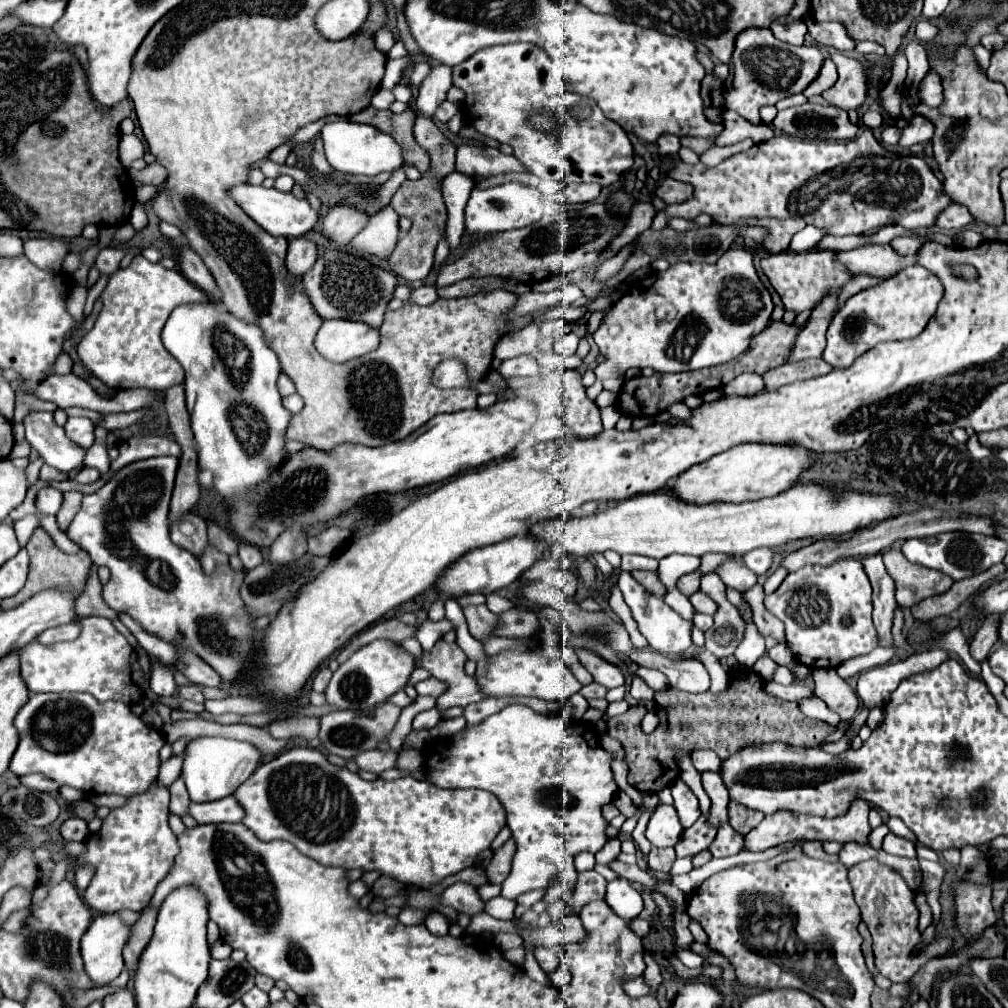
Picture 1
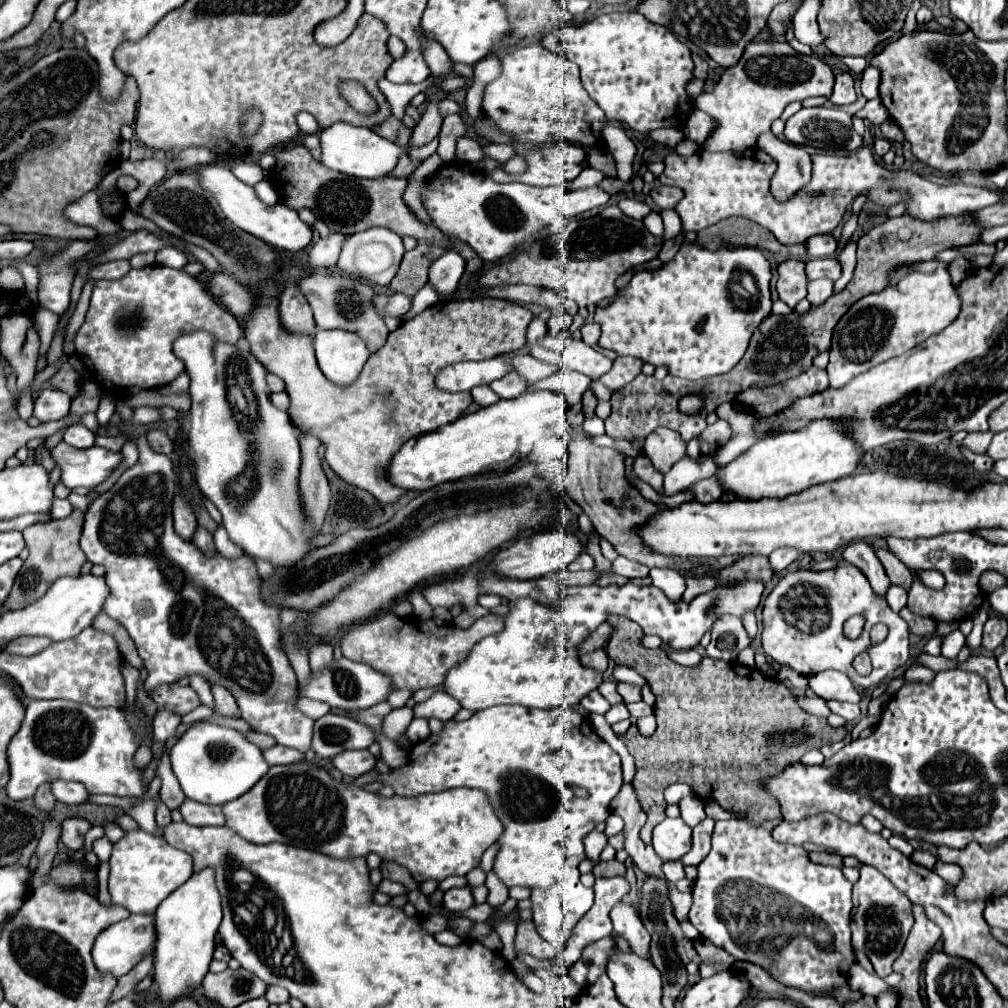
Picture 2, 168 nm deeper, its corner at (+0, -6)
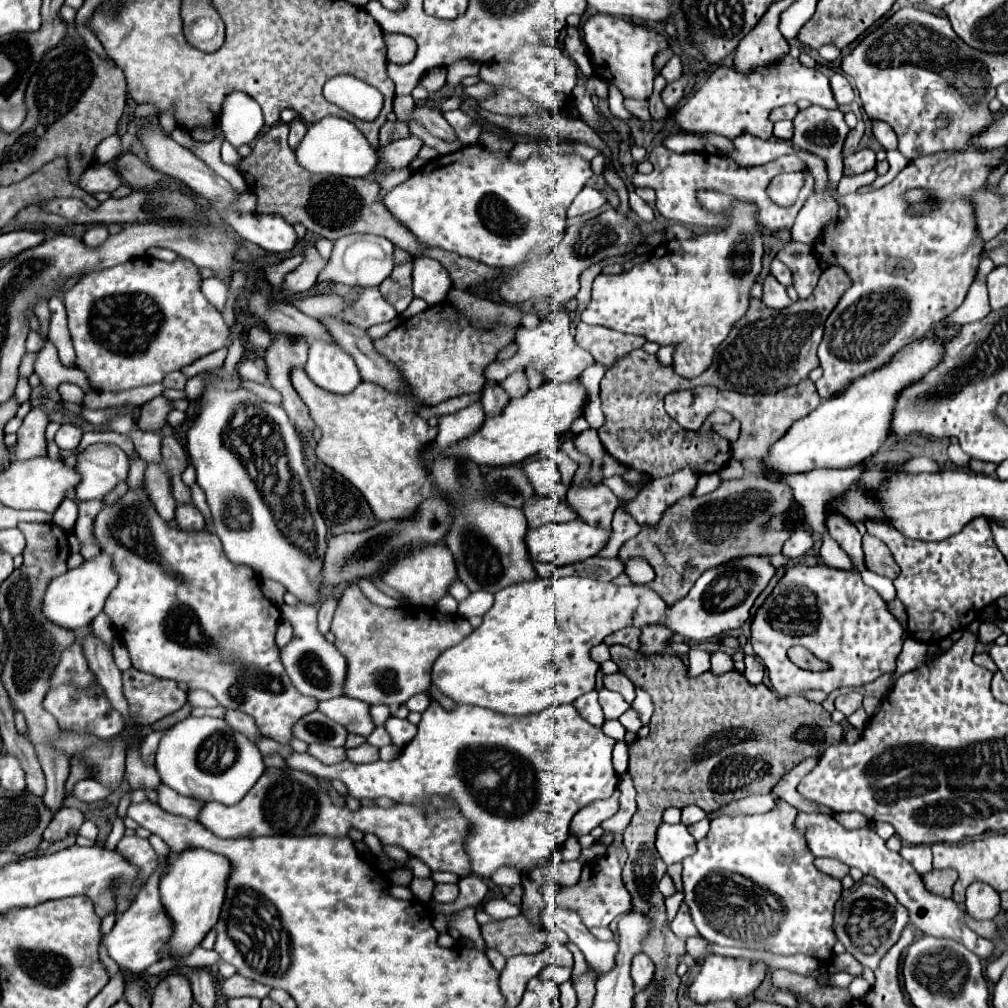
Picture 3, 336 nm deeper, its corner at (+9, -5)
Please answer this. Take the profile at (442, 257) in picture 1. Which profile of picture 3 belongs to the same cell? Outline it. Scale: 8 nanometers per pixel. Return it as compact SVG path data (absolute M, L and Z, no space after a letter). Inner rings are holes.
M414 297L408 308L402 313L402 316L408 319L426 310L428 307L428 304L424 300Z

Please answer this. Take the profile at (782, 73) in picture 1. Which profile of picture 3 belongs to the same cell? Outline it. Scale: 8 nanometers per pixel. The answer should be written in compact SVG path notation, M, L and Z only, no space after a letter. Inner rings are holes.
M784 55L784 63L780 63L780 67L764 67L764 71L752 71L752 75L740 75L736 67L714 69L706 83L692 97L688 97L678 111L674 111L674 121L682 133L692 135L714 133L736 139L740 133L752 133L760 139L770 139L772 121L768 117L772 109L786 103L796 103L800 99L828 109L838 107L826 75L822 75L818 69L804 67L792 55Z

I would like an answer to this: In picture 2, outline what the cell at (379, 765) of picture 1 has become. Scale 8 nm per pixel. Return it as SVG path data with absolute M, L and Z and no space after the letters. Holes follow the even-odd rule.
M345 750L331 758L331 764L345 776L357 778L375 766L375 756L369 750Z

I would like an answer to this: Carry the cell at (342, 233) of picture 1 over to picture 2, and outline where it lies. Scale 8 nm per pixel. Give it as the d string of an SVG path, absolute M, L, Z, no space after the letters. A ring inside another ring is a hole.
M333 232L329 238L323 238L317 244L313 244L313 248L309 250L309 258L307 258L309 268L313 268L313 270L335 268L339 252L341 252L341 244L343 244L345 238L347 236Z

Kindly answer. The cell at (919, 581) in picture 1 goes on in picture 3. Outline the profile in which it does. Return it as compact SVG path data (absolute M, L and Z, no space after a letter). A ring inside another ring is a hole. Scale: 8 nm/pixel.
M866 533L862 547L864 547L864 561L866 561L866 567L870 571L884 575L888 579L894 579L896 575L900 575L900 567L892 561L888 547L880 539Z

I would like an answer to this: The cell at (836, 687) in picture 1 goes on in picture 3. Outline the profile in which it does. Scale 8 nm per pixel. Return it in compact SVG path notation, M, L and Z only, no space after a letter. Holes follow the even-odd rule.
M858 693L840 695L840 697L836 699L836 709L842 711L846 717L852 715L852 713L856 711L856 707L860 707L860 705L862 705L862 695L858 695Z

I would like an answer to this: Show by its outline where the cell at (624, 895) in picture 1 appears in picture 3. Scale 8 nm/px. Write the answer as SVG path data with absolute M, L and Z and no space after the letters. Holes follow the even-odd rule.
M640 953L640 955L632 957L630 973L632 973L634 987L636 987L638 991L640 991L640 989L644 989L644 987L652 981L652 975L654 975L654 965L652 965L652 961L648 959L648 955Z

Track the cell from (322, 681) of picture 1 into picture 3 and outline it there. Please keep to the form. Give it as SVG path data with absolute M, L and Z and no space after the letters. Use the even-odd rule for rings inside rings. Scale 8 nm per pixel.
M330 597L326 599L320 609L318 609L318 631L322 635L326 635L330 631L330 621L332 621L332 615L334 615L334 609L336 609L336 599Z

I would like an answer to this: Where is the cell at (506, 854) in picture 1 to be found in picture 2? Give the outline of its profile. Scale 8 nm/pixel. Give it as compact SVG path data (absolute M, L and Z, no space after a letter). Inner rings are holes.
M489 872L486 877L485 886L488 888L487 902L494 906L500 906L508 899L508 888L505 888L499 878L495 878L493 872Z

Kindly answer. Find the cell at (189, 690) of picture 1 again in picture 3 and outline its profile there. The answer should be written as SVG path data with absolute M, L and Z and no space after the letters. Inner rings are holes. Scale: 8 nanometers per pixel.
M134 667L122 673L122 679L130 715L138 725L152 725L186 703L186 693L170 679L160 679Z

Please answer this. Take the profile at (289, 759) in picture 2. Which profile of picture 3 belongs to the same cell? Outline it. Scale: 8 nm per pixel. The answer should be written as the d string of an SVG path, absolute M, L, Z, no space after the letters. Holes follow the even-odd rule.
M432 701L422 713L412 743L388 763L374 761L368 765L354 765L344 761L338 765L324 765L308 753L292 753L284 761L290 769L306 771L318 779L340 779L356 799L388 797L396 803L420 803L432 793L438 793L458 801L460 811L464 811L462 815L472 821L472 835L466 841L472 871L474 875L488 879L500 867L512 867L520 873L534 871L546 865L555 850L562 851L570 835L572 817L592 801L608 799L618 785L618 775L612 769L612 749L614 739L604 739L602 729L584 721L574 705L554 705L540 713L508 717L476 705L460 705L456 711L448 713L440 703Z

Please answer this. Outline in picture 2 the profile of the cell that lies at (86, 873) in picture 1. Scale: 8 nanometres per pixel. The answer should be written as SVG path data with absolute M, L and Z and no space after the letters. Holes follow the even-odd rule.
M103 836L103 838L99 838L99 840L93 842L93 852L99 856L99 862L109 860L109 856L111 856L111 846L113 846L113 844L109 842L107 836Z

